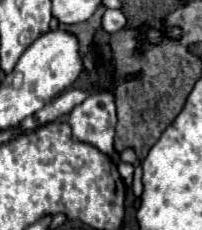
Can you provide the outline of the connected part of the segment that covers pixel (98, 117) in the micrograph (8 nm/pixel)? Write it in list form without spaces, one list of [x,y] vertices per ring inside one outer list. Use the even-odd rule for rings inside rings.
[[[104,91],[88,97],[72,109],[68,125],[72,127],[72,137],[76,141],[88,143],[100,153],[110,155],[114,151],[112,139],[116,125],[114,95],[110,91]]]

